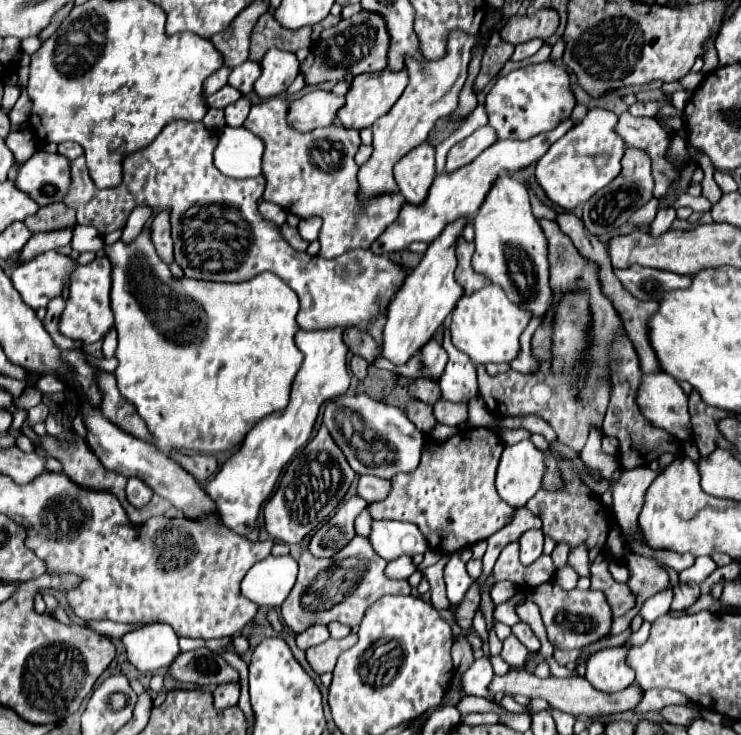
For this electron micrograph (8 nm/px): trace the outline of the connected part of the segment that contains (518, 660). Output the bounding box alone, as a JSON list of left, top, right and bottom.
[500,634,531,669]

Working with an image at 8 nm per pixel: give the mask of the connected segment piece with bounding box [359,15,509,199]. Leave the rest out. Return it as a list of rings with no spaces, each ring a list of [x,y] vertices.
[[[501,15],[499,23],[495,23],[487,35],[469,35],[463,31],[451,31],[449,39],[447,39],[447,51],[441,59],[429,61],[429,59],[415,59],[405,55],[403,63],[409,69],[409,85],[405,87],[403,95],[399,97],[399,101],[393,105],[393,109],[383,115],[381,119],[377,119],[377,123],[371,125],[373,129],[373,155],[369,157],[369,161],[359,169],[359,197],[361,199],[369,199],[381,193],[393,193],[397,191],[395,179],[393,179],[393,165],[407,155],[411,149],[415,149],[417,145],[421,145],[429,131],[433,129],[433,125],[437,123],[437,119],[447,117],[449,113],[453,113],[457,109],[457,97],[465,85],[467,79],[467,67],[471,63],[473,57],[473,49],[479,47],[481,43],[485,43],[489,39],[491,33],[501,31],[507,25],[509,17]]]

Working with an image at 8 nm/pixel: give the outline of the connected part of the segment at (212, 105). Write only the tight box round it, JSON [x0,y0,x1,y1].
[207,85,241,109]

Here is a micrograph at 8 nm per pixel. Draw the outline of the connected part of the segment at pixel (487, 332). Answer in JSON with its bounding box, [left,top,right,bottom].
[451,285,529,365]

